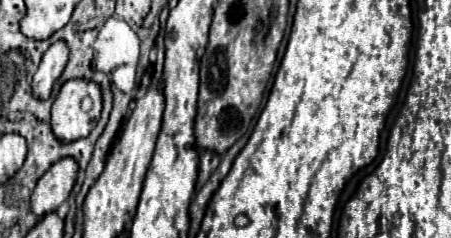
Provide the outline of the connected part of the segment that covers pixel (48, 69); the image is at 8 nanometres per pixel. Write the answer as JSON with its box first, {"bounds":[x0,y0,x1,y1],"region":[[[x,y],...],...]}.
{"bounds":[33,41,69,97],"region":[[[55,41],[43,55],[37,73],[33,75],[33,93],[35,97],[49,97],[53,83],[63,73],[69,61],[69,47],[65,41]]]}

